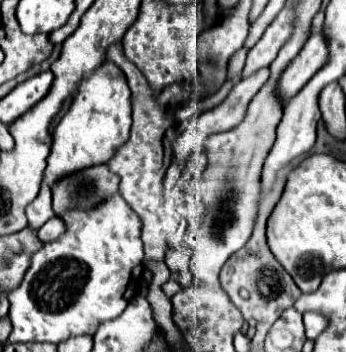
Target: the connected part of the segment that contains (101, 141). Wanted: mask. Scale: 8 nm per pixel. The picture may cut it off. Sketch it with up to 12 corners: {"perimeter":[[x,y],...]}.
{"perimeter":[[105,62],[55,126],[49,186],[129,140],[131,90]]}

